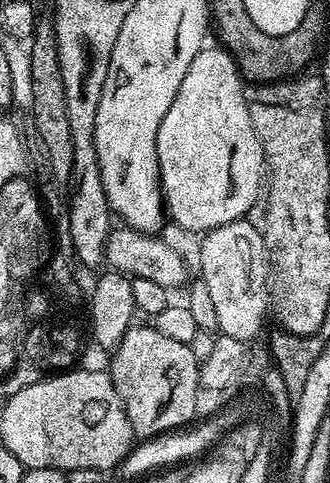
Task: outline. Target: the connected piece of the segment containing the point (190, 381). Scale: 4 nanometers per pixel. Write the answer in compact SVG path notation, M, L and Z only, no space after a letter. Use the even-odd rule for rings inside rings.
M147 326L142 334L135 332L129 332L121 339L111 353L113 356L108 366L109 376L115 384L120 401L123 402L133 435L138 438L147 438L189 425L195 419L193 416L198 404L198 390L200 391L201 387L199 356L197 358L190 344L174 341L167 336L164 340L158 339L158 331L153 327ZM151 353L156 353L158 357L165 358L168 362L148 362Z

